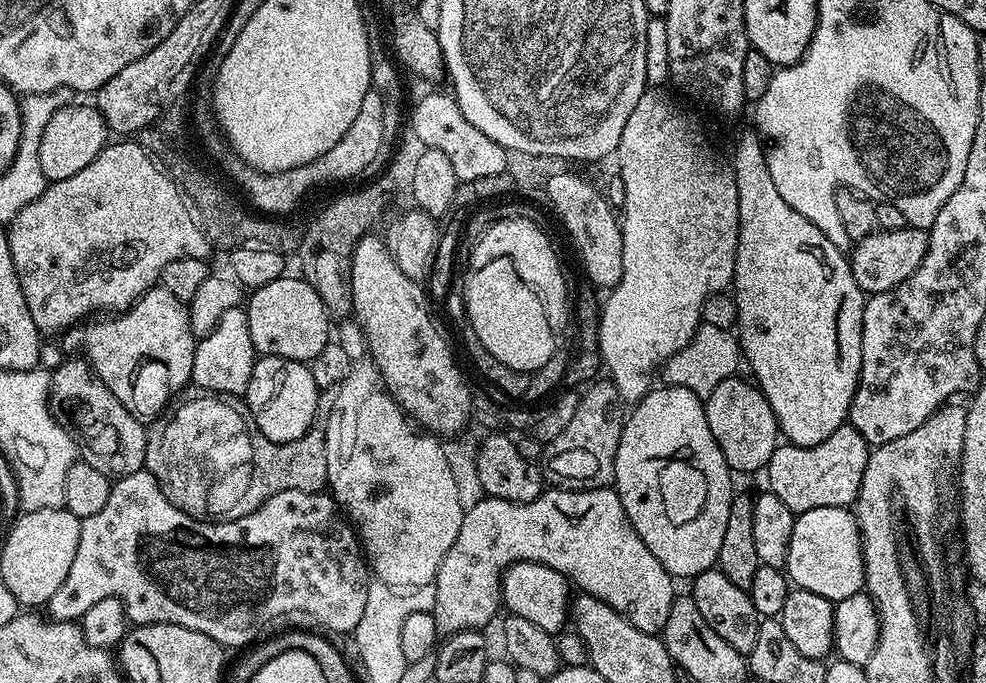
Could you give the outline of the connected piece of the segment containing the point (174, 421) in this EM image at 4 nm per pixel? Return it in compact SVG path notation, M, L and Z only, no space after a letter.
M219 394L196 395L200 396L177 399L171 407L151 421L147 429L144 468L155 478L162 494L166 494L166 498L175 508L193 516L195 520L215 522L250 514L274 494L282 494L286 490L325 491L328 475L323 427L309 428L306 434L302 434L302 438L294 438L294 442L270 442L270 438L257 430L254 418L248 411L240 409L239 412L232 408L233 401L229 397Z

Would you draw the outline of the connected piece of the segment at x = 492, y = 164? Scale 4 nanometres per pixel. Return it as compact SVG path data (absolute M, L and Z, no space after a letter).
M428 92L412 108L410 126L422 138L426 148L442 150L446 158L450 158L450 167L456 177L462 180L474 178L490 178L490 174L502 174L509 171L508 149L498 146L492 138L486 138L476 126L470 126L456 104L455 96L445 92Z

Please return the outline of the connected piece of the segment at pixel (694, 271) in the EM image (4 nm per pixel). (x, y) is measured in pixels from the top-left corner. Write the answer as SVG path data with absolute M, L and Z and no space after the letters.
M649 87L638 98L638 106L626 118L626 130L622 130L618 157L620 166L618 173L622 176L625 186L625 204L622 207L622 278L616 283L616 287L607 293L608 301L602 304L598 312L600 322L600 358L612 385L618 390L621 401L635 402L641 400L653 387L652 375L657 375L658 369L668 361L676 352L682 350L694 338L696 329L702 323L704 304L708 297L716 292L723 292L732 283L734 266L736 265L736 251L738 250L738 234L740 233L740 219L738 218L738 186L736 185L736 173L732 171L729 161L724 160L716 153L714 145L708 141L704 128L688 112L683 112L670 97L659 87Z

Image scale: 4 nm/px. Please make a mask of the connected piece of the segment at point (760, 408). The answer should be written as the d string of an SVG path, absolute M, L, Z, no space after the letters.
M735 374L719 382L704 400L704 413L706 422L710 422L710 434L714 434L714 442L718 442L722 458L726 458L729 469L736 474L756 472L759 468L760 471L767 469L780 436L780 427L776 424L774 410L770 410L770 402L766 402L751 379L739 378Z

